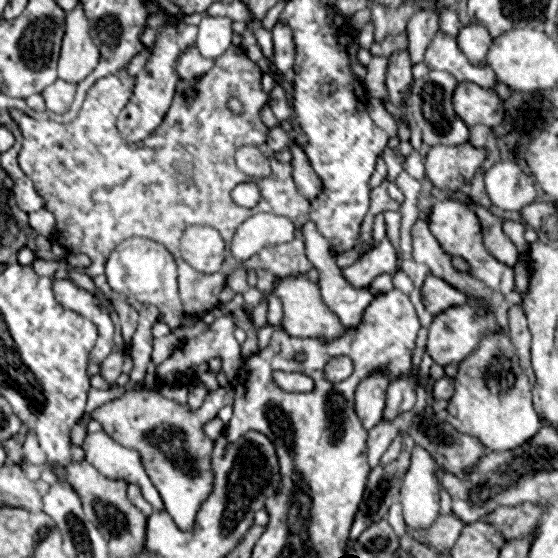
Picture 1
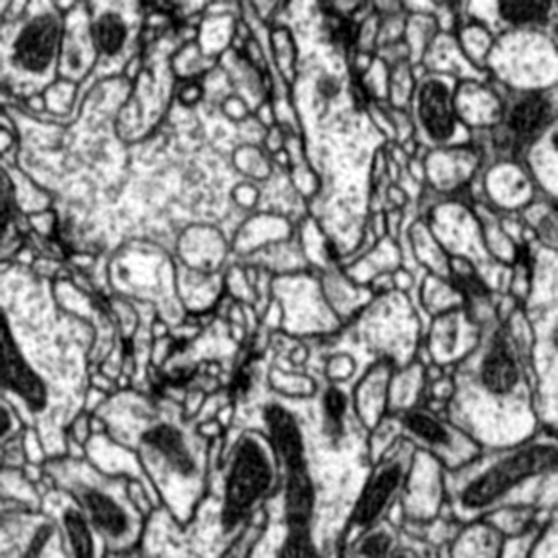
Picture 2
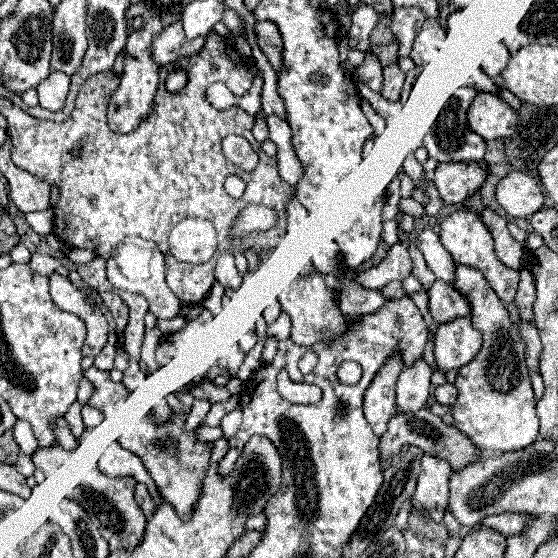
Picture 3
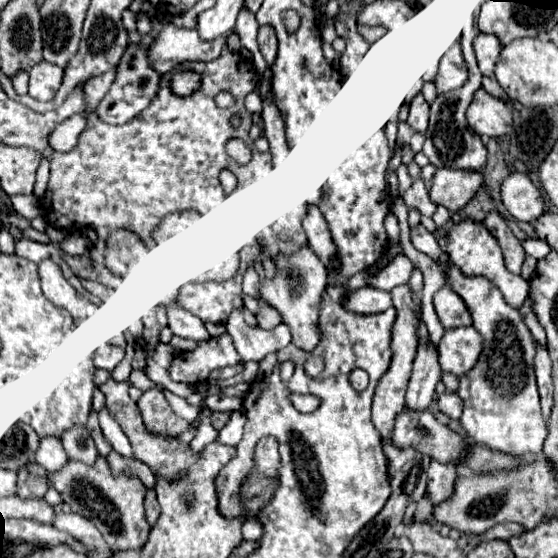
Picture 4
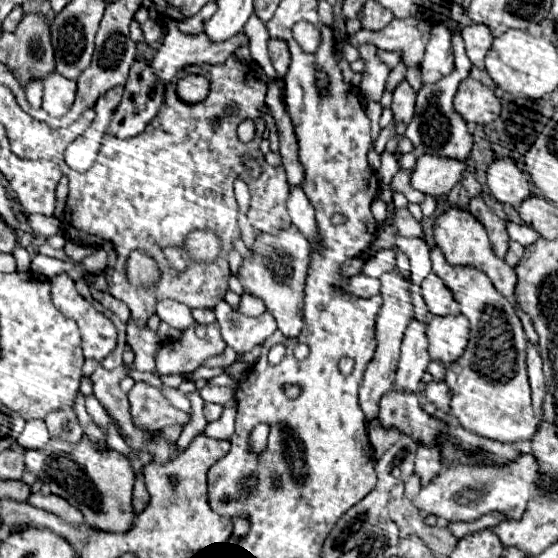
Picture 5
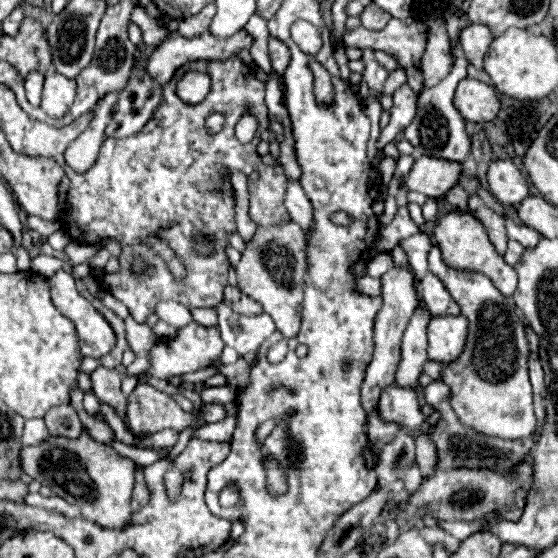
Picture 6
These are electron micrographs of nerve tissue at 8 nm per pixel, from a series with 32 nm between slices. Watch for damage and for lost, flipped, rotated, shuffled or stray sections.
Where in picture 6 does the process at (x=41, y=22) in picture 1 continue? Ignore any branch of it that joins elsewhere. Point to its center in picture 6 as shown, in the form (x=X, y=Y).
(x=28, y=52)

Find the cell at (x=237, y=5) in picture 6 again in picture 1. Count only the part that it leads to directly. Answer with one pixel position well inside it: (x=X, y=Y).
(x=215, y=33)

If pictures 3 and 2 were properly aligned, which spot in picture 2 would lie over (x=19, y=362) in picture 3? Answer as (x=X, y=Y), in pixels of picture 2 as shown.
(x=25, y=367)

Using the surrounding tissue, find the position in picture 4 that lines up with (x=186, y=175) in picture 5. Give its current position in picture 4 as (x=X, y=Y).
(x=172, y=161)

